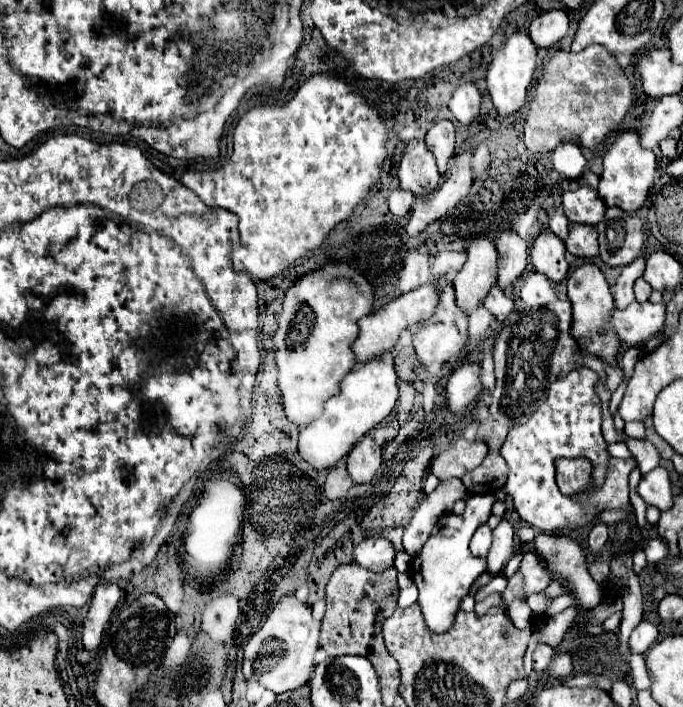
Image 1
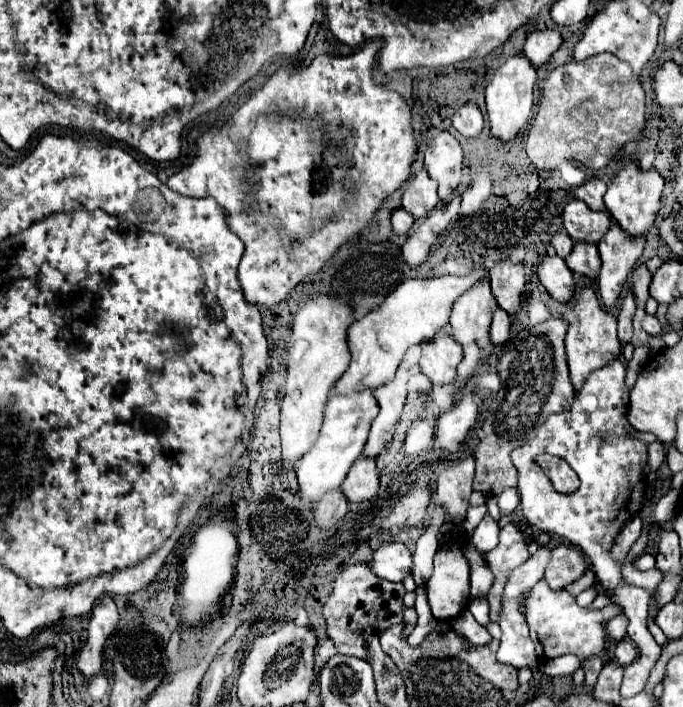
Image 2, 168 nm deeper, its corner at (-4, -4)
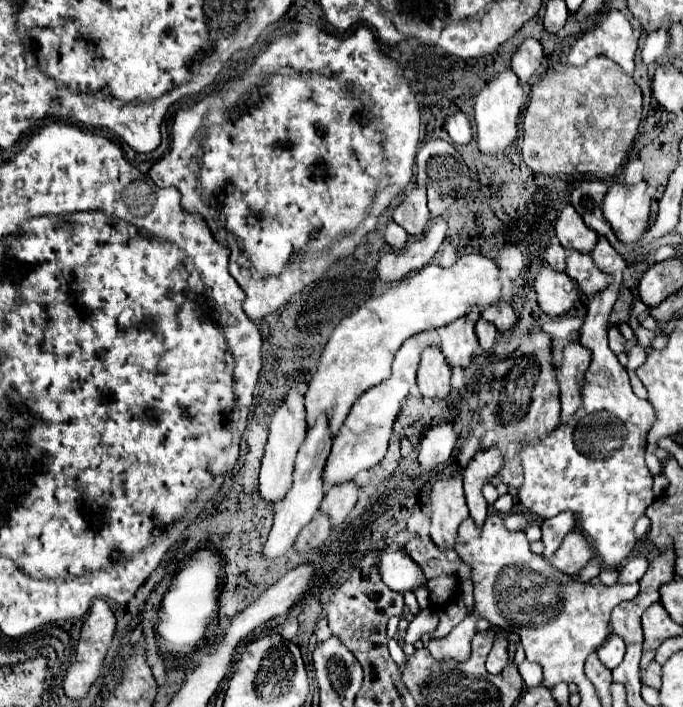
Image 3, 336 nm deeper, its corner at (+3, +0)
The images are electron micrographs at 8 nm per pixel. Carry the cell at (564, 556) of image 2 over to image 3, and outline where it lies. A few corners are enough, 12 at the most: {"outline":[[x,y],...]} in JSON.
{"outline":[[579,531],[565,535],[549,563],[575,575],[593,551]]}

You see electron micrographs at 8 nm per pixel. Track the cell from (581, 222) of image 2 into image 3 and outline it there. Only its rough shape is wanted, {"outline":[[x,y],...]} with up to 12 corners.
{"outline":[[567,205],[555,233],[565,249],[591,253],[599,235],[573,205]]}

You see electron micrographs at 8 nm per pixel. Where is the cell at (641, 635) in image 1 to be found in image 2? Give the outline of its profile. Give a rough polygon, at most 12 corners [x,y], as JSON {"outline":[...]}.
{"outline":[[622,639],[614,657],[628,667],[638,657],[638,649],[630,639]]}

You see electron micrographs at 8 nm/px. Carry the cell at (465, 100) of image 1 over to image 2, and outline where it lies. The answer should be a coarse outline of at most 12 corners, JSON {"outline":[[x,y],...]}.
{"outline":[[474,103],[454,113],[452,125],[468,139],[480,135],[484,117]]}

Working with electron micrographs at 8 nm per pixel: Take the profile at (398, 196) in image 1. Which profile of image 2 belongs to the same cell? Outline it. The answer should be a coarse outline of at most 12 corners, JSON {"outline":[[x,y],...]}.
{"outline":[[400,207],[392,213],[394,235],[406,235],[414,225]]}

